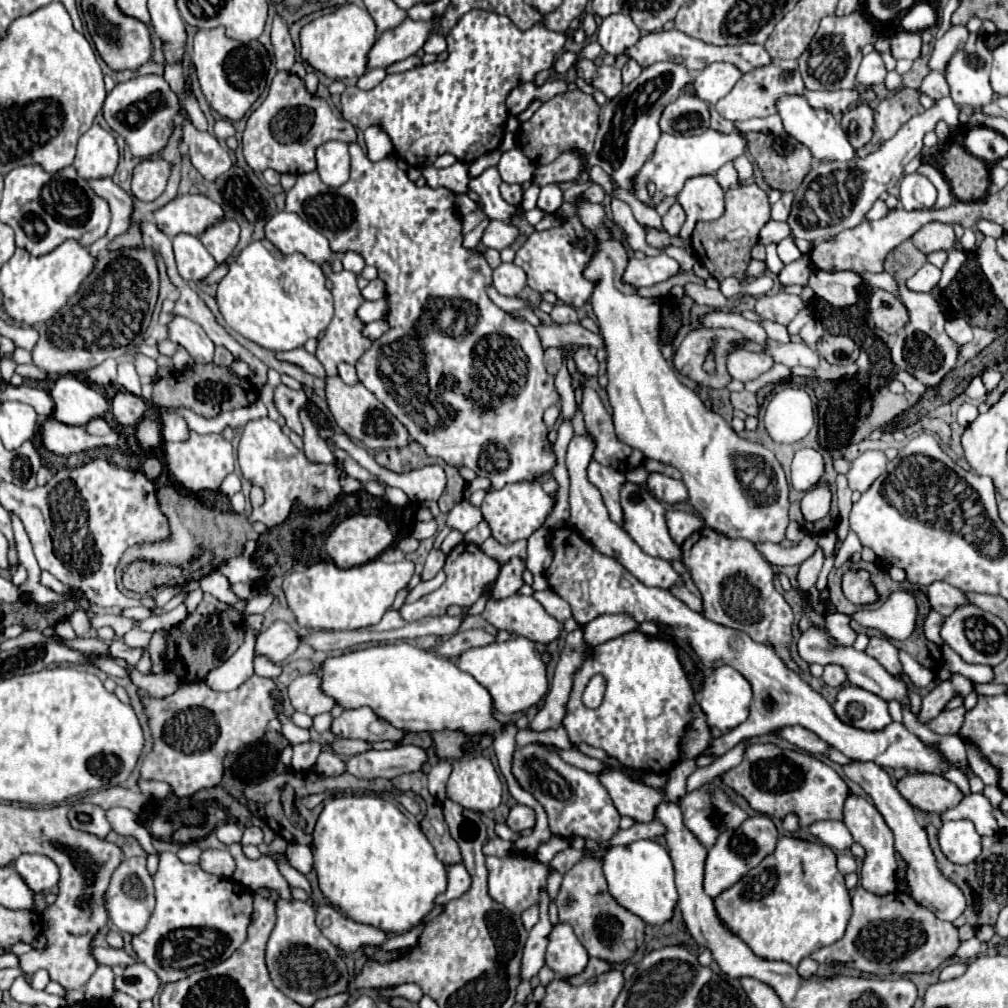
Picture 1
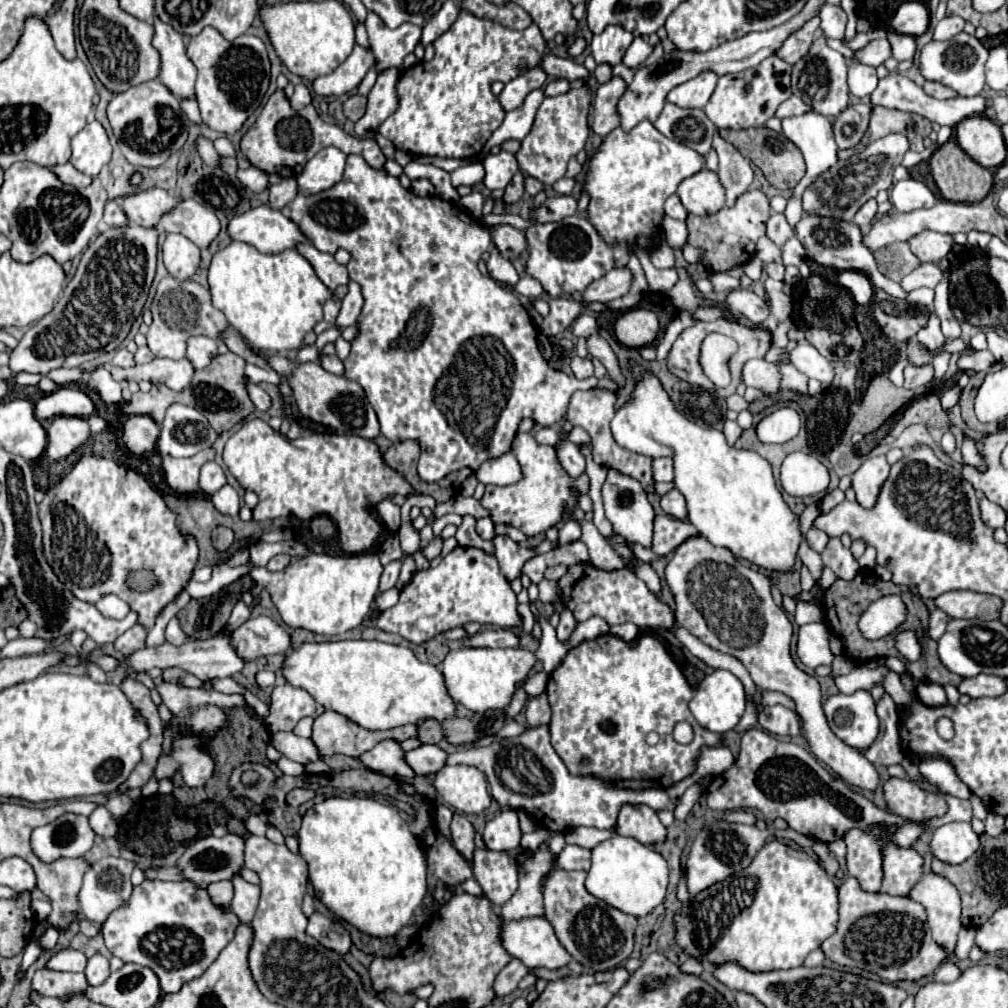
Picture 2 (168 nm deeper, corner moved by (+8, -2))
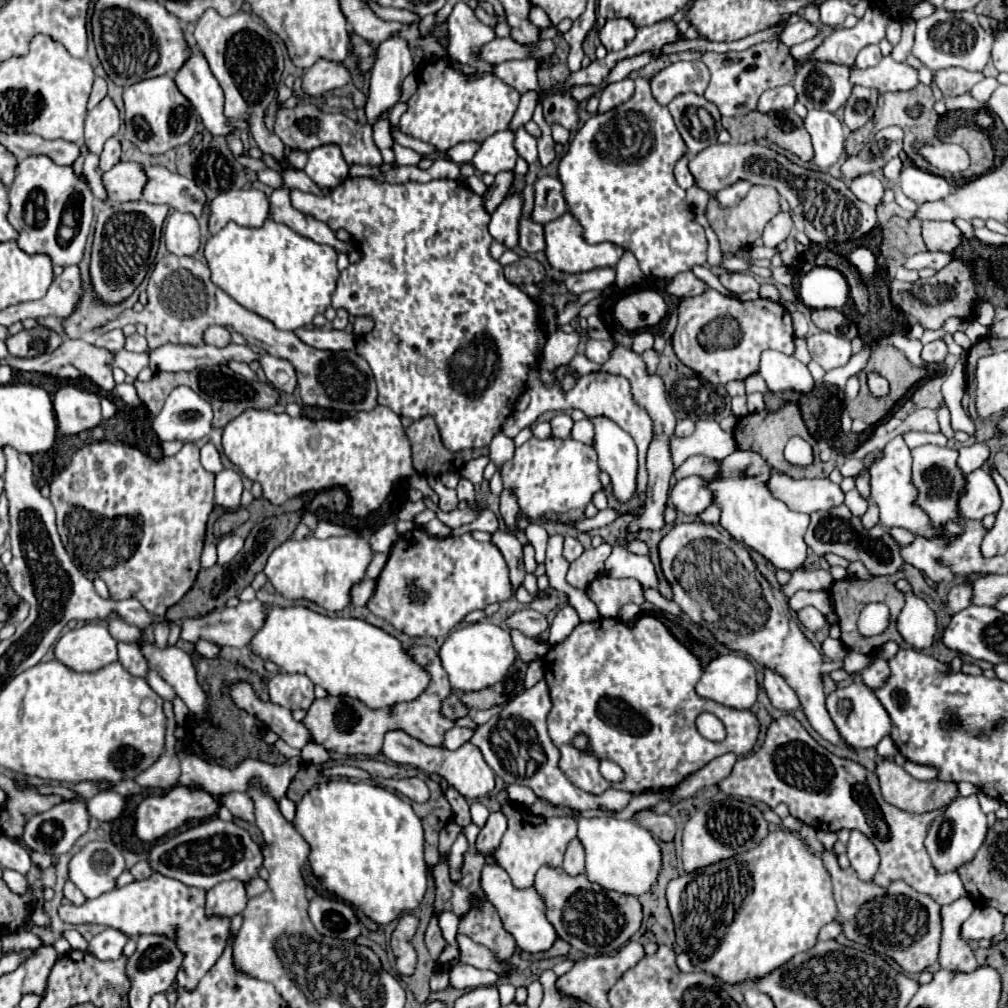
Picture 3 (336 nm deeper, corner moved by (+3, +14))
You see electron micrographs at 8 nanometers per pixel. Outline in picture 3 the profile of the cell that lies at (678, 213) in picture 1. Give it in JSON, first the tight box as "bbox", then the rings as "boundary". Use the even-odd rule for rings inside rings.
{"bbox":[675,156,693,188],"boundary":[[[685,156],[683,160],[679,160],[679,164],[675,166],[675,180],[677,180],[677,184],[681,186],[681,188],[691,188],[693,186],[693,176],[691,176],[691,172],[689,172],[689,168],[687,168],[687,162],[689,162],[689,158]]]}

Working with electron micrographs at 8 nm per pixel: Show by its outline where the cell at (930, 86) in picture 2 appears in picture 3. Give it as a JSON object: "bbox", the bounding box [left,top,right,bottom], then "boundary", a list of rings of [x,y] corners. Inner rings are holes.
{"bbox":[935,68,983,96],"boundary":[[[943,68],[935,72],[935,84],[943,92],[943,96],[959,96],[969,92],[979,80],[983,80],[981,72],[969,72],[963,68]]]}

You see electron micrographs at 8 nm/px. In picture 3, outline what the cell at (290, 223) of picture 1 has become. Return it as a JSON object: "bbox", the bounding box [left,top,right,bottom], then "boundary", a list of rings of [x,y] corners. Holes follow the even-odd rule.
{"bbox":[209,188,271,234],"boundary":[[[249,188],[239,192],[223,192],[223,196],[217,196],[211,202],[209,232],[217,234],[227,226],[227,222],[237,222],[247,228],[261,228],[269,218],[271,202],[261,190]]]}

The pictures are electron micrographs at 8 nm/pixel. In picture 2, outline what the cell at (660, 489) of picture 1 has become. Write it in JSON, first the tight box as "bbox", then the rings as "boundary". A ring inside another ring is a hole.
{"bbox":[660,488,688,520],"boundary":[[[674,488],[672,492],[668,492],[666,496],[662,496],[662,502],[660,502],[662,510],[676,518],[676,520],[688,520],[688,510],[686,510],[686,500],[684,496]]]}

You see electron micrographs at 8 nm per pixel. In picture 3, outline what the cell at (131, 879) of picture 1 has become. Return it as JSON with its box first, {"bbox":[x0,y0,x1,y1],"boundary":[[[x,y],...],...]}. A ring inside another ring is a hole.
{"bbox":[69,842,125,898],"boundary":[[[89,842],[69,862],[71,882],[85,898],[99,898],[115,888],[117,878],[125,870],[125,858],[113,842]]]}

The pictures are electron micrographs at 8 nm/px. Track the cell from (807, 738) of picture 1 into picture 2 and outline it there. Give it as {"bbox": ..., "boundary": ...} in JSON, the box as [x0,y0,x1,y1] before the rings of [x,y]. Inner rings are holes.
{"bbox":[758,704,800,736],"boundary":[[[782,704],[764,706],[758,722],[770,734],[778,734],[778,736],[798,736],[800,734],[800,724],[798,724],[796,714]]]}

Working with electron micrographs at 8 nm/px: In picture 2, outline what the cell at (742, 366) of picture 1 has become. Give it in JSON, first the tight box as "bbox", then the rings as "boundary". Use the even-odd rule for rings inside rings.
{"bbox":[742,360,780,394],"boundary":[[[748,360],[742,370],[742,380],[746,386],[758,388],[764,394],[776,394],[780,390],[780,370],[766,360]]]}

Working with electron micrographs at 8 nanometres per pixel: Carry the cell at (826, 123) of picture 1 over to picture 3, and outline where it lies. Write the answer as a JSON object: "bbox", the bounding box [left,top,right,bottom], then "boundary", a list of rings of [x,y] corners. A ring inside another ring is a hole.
{"bbox":[803,110,845,166],"boundary":[[[809,110],[803,118],[805,130],[813,140],[813,164],[815,166],[831,166],[843,156],[845,130],[841,120],[827,110]]]}

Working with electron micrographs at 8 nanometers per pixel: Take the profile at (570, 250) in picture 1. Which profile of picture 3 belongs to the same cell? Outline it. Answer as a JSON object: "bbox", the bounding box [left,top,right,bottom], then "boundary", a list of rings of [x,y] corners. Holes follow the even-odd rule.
{"bbox":[545,212,625,274],"boundary":[[[565,212],[553,222],[545,224],[545,256],[549,264],[555,270],[561,270],[565,274],[577,274],[577,272],[589,272],[593,268],[605,268],[615,266],[625,252],[621,246],[613,242],[601,242],[601,244],[589,244],[583,236],[583,226],[577,222],[577,218],[571,212]]]}

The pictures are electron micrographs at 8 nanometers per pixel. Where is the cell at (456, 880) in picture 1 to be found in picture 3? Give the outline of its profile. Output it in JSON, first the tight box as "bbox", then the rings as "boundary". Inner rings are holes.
{"bbox":[481,864,559,952],"boundary":[[[485,864],[483,866],[481,888],[483,888],[485,896],[491,900],[491,904],[497,908],[497,912],[503,920],[503,926],[515,938],[515,942],[521,950],[525,950],[525,952],[547,952],[557,942],[559,936],[557,936],[553,924],[545,916],[545,902],[537,894],[535,888],[517,890],[511,884],[509,874],[501,866],[495,866],[495,864]]]}

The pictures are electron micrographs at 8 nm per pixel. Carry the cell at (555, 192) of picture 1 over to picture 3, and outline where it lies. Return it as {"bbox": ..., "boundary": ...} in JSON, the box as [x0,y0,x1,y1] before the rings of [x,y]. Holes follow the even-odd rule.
{"bbox":[515,128,537,164],"boundary":[[[519,128],[515,132],[515,150],[519,152],[519,156],[527,162],[533,164],[537,162],[537,140],[525,132],[525,128]]]}

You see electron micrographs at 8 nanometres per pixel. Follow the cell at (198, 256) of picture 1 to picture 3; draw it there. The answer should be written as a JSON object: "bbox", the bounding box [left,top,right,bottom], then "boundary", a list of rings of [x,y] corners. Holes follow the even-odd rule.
{"bbox":[165,212,201,256],"boundary":[[[171,212],[165,224],[165,242],[171,254],[193,256],[201,244],[197,218],[183,212]]]}

